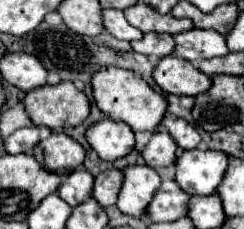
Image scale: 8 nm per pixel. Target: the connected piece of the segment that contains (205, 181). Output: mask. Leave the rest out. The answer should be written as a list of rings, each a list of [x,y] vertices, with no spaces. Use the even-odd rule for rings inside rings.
[[[180,151],[174,161],[174,181],[188,195],[212,195],[228,167],[226,153],[220,151]]]

